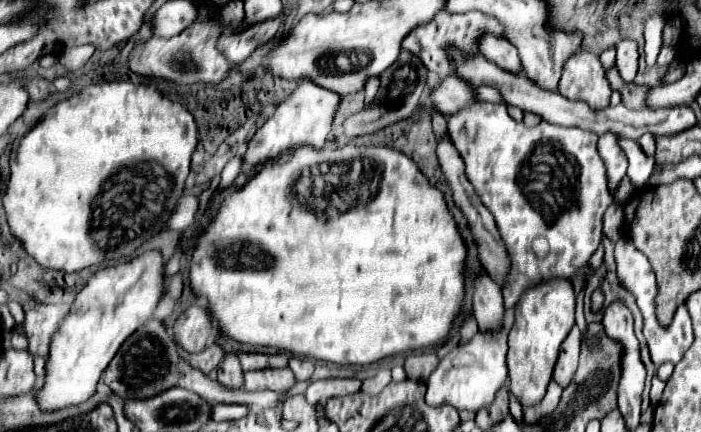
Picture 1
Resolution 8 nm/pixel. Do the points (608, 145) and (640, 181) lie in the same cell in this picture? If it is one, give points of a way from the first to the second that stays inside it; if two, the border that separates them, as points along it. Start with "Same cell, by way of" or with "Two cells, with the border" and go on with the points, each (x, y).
Two cells, with the border (619, 137), (618, 146), (622, 149), (623, 155), (627, 158), (627, 177)

